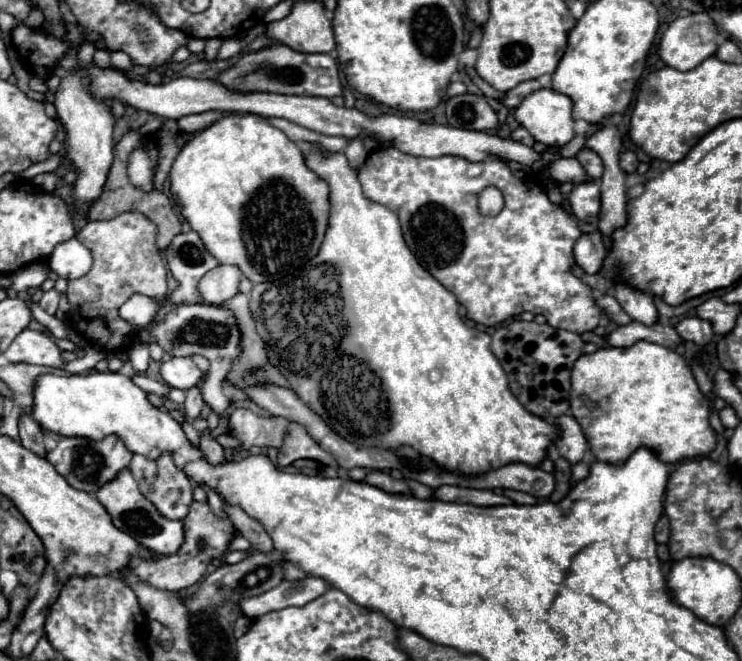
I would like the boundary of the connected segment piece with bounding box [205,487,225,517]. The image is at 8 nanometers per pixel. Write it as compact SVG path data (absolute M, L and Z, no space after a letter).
M205 487L205 491L207 491L207 497L209 497L209 507L213 509L213 513L217 515L217 517L225 517L225 511L223 511L223 501L219 499L219 495L217 493L213 493L211 489L207 489Z

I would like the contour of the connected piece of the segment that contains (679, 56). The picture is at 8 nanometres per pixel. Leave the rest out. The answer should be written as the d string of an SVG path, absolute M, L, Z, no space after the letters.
M705 13L675 19L661 37L659 57L673 69L691 71L717 51L717 27Z

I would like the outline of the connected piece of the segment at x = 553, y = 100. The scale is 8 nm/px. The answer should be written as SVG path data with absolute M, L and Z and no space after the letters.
M539 89L527 95L515 109L515 119L539 143L561 147L573 139L571 99L553 89Z

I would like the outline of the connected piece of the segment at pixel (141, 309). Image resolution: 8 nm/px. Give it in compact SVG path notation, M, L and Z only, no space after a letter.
M133 295L123 307L121 317L131 321L133 325L147 325L159 311L159 305L151 299L145 299L143 295Z

